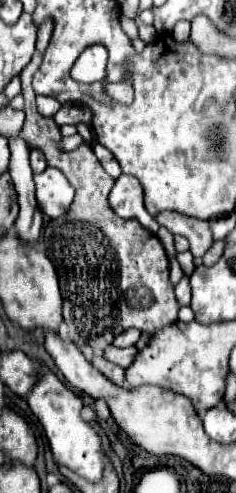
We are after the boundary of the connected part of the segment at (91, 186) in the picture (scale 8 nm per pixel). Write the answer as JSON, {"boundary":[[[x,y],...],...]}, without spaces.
{"boundary":[[[35,52],[31,62],[19,74],[27,114],[21,134],[27,144],[43,150],[47,164],[59,168],[75,188],[69,212],[45,226],[43,248],[59,274],[63,318],[69,326],[71,340],[77,346],[103,350],[127,328],[153,334],[165,324],[173,324],[181,306],[173,294],[173,286],[169,284],[169,260],[157,236],[147,232],[137,220],[123,220],[109,208],[107,196],[115,180],[103,170],[91,146],[81,144],[71,152],[61,152],[57,148],[61,140],[57,124],[53,118],[41,116],[35,106],[32,78],[41,58],[43,54]]]}

